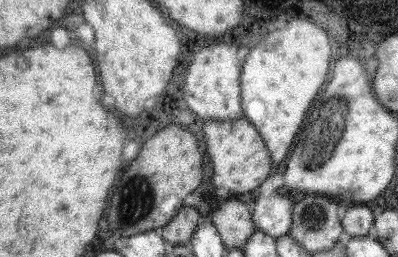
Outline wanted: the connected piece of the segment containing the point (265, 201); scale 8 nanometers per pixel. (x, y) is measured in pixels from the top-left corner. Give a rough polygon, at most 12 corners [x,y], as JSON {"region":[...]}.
{"region":[[259,195],[253,204],[258,231],[273,239],[291,223],[289,199]]}

